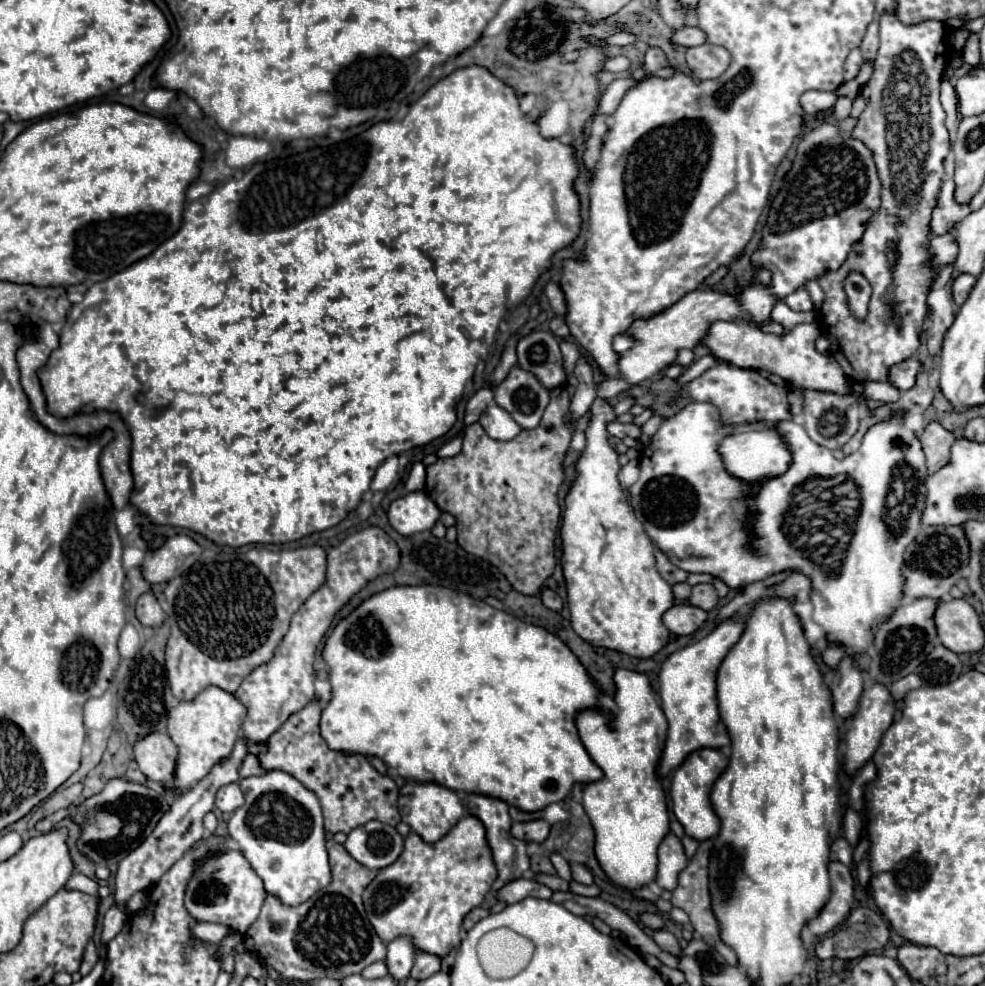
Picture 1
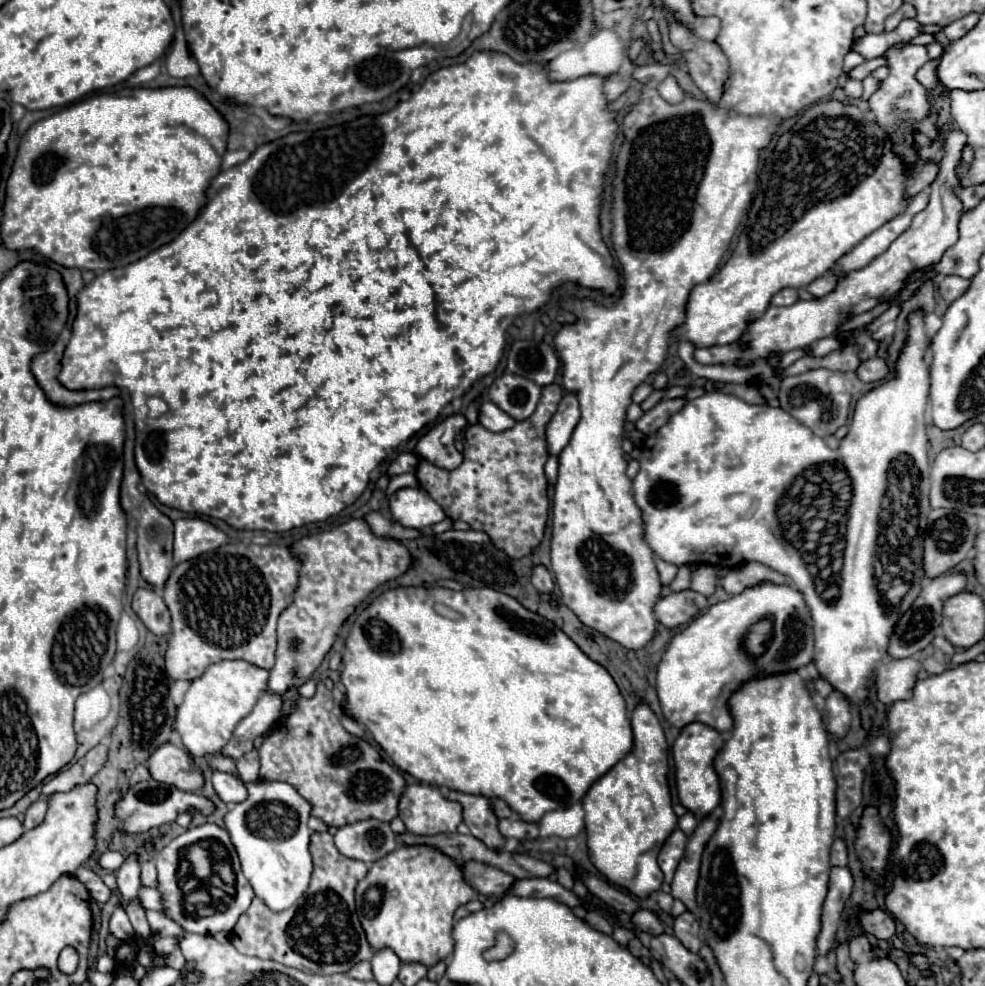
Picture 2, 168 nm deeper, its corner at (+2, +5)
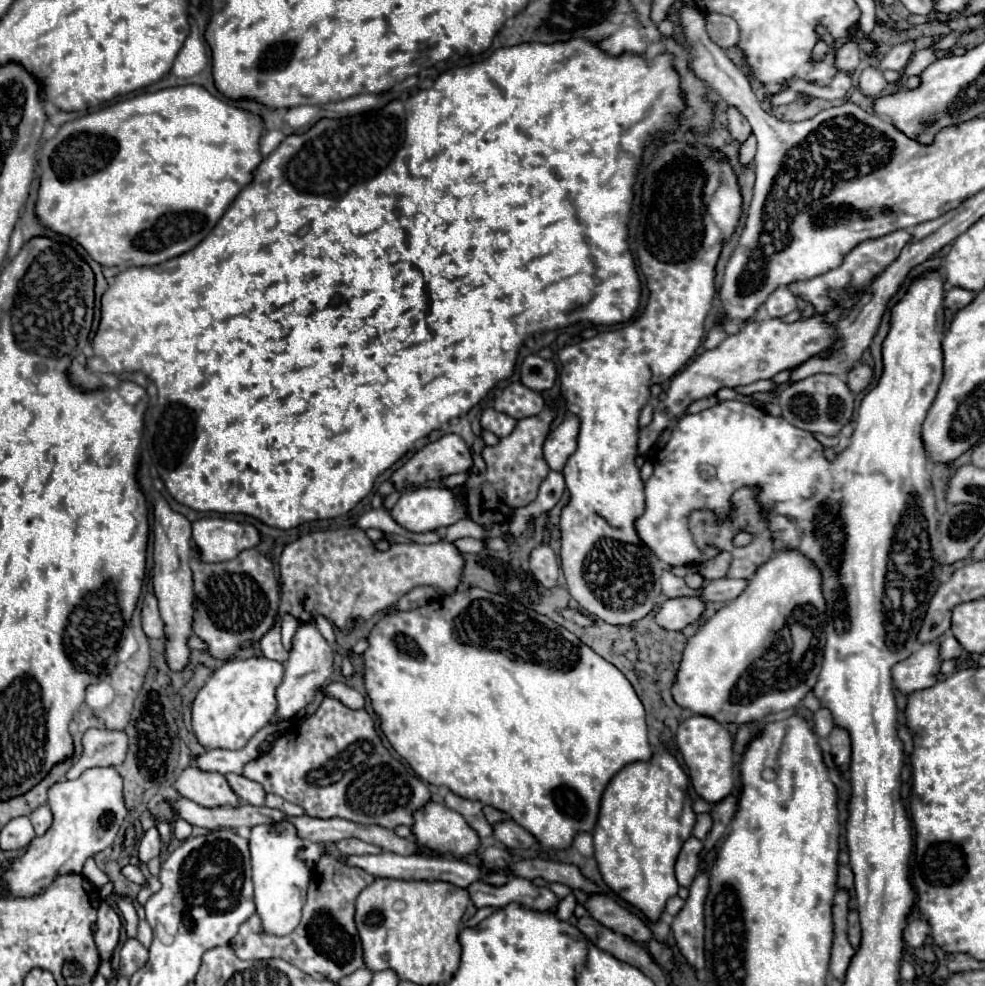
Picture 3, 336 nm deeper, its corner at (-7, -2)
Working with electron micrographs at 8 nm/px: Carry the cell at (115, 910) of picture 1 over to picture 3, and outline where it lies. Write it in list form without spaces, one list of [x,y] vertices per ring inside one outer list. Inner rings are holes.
[[[154,825],[152,829],[148,829],[144,833],[144,837],[140,839],[140,849],[138,849],[138,859],[148,863],[152,857],[158,857],[162,849],[162,839],[160,839],[160,833],[158,833],[158,827]]]

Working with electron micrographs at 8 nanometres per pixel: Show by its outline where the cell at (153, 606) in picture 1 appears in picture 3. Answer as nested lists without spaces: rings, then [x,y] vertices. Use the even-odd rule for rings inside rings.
[[[148,593],[144,597],[144,605],[142,605],[142,629],[152,639],[162,639],[164,637],[164,623],[162,623],[160,613],[158,613],[158,601],[156,601],[156,597],[152,593]]]

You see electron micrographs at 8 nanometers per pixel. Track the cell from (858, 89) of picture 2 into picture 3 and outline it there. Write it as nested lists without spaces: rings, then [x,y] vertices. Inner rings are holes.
[[[866,67],[866,69],[862,71],[860,79],[858,79],[858,85],[860,85],[860,89],[864,91],[864,95],[868,95],[868,97],[878,97],[888,83],[886,83],[884,73],[882,73],[880,69],[876,69],[876,67]]]

